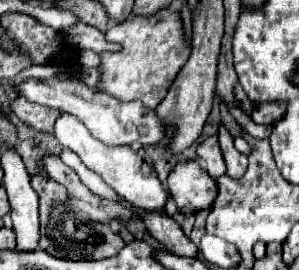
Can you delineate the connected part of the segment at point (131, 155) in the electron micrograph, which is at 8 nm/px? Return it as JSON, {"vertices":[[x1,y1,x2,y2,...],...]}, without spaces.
{"vertices":[[64,113,56,121,54,135,56,135,56,139,66,149,74,151,88,169,92,169,94,173,98,173,120,197,124,197,126,201,134,203,142,211,164,211,166,201,170,199,170,193,162,187,162,183,156,177,156,173,152,171,152,167,148,167,144,163,144,159,138,157,132,147,128,147,128,145,124,145,124,147,110,147,110,145,94,139,90,135,90,131,76,117,70,117,68,113]]}

